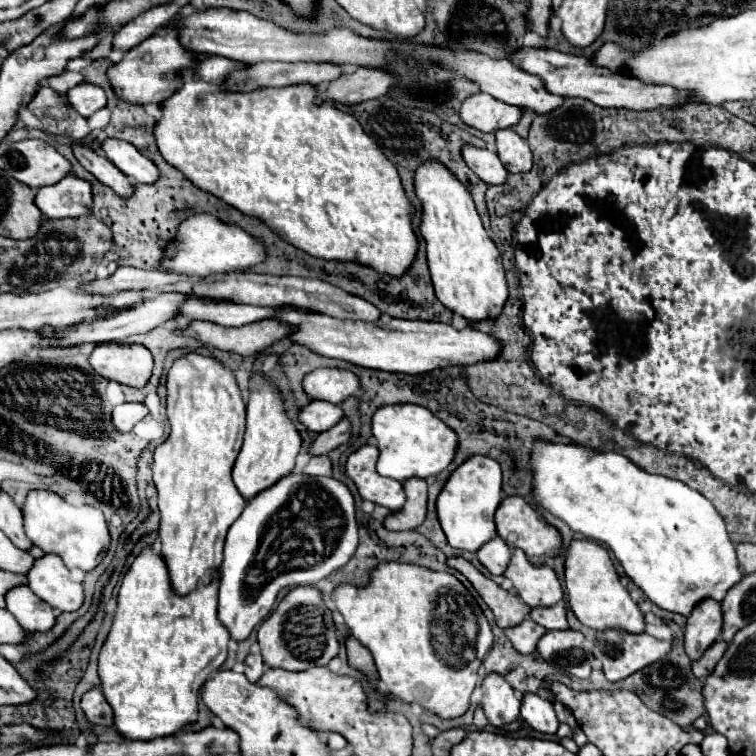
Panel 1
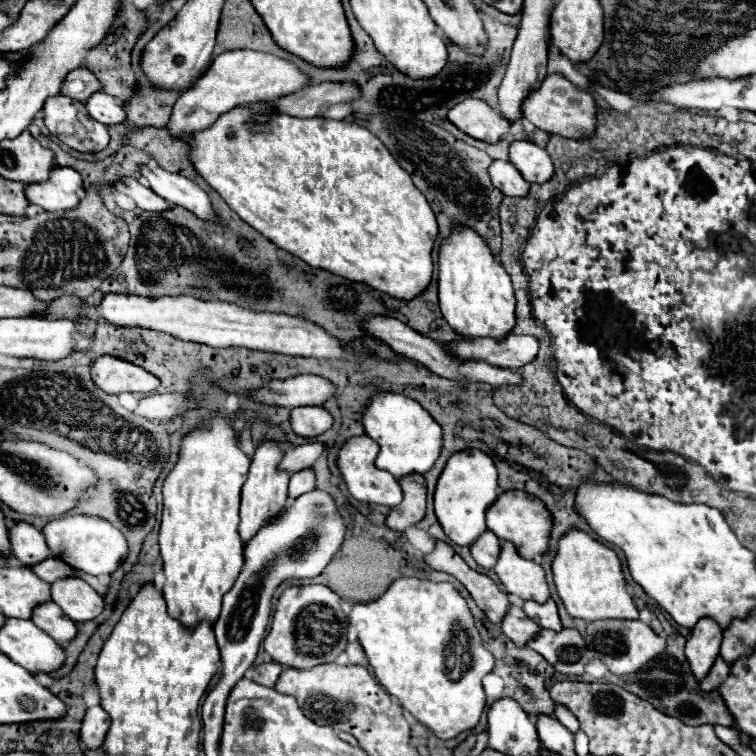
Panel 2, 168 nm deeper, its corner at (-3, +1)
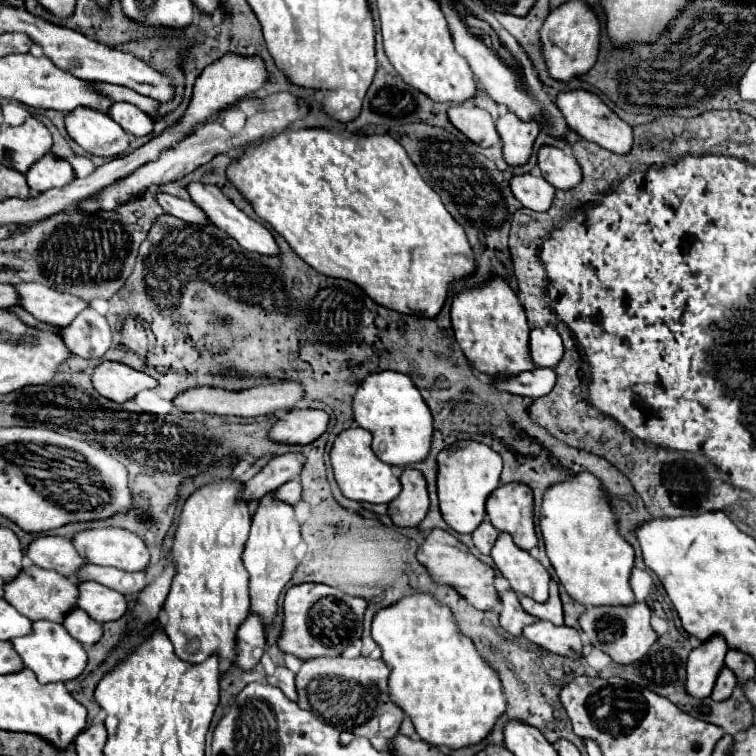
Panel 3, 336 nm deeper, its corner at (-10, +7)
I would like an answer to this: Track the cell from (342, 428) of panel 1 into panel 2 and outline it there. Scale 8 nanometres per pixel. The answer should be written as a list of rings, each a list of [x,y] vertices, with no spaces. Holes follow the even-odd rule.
[[[308,442],[302,446],[294,446],[284,454],[280,468],[290,474],[306,470],[316,462],[316,458],[322,454],[322,450],[324,450],[324,444],[320,444],[320,442]]]

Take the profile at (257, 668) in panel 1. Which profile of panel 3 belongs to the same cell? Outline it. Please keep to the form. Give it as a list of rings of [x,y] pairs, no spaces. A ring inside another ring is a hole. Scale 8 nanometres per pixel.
[[[277,666],[275,672],[271,676],[267,676],[267,682],[281,688],[283,694],[291,700],[297,700],[297,692],[295,692],[295,674],[285,668],[285,666]]]

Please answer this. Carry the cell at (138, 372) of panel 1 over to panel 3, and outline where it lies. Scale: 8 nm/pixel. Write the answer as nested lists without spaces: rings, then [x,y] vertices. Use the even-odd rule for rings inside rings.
[[[103,360],[93,372],[93,386],[101,396],[121,404],[145,388],[155,388],[157,380],[127,364]]]

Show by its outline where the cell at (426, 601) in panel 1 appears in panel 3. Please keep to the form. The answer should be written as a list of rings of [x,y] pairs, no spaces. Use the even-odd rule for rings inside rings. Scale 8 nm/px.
[[[413,592],[377,610],[371,634],[383,652],[381,660],[391,668],[391,698],[411,716],[425,742],[447,748],[477,744],[505,712],[507,704],[497,670],[459,630],[451,608],[439,604],[429,592]]]

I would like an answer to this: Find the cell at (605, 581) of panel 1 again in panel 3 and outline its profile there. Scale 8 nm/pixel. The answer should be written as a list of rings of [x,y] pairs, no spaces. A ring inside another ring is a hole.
[[[579,474],[551,486],[543,496],[539,524],[555,574],[573,600],[583,606],[635,604],[635,594],[629,584],[635,554],[631,544],[619,536],[615,516],[595,476]]]

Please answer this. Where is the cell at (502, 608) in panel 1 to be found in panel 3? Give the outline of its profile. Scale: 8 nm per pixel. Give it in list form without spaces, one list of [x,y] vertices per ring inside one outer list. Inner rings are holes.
[[[431,530],[431,534],[425,538],[423,546],[417,550],[417,560],[431,572],[431,576],[437,582],[451,584],[459,594],[463,594],[475,608],[479,610],[497,610],[501,600],[495,590],[495,570],[481,560],[477,560],[469,548],[459,542],[455,536],[451,536],[445,530]]]

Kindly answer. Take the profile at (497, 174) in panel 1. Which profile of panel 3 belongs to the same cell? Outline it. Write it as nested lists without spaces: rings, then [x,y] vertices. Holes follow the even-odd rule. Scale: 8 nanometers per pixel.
[[[531,172],[527,174],[513,174],[509,180],[509,186],[513,190],[513,196],[531,210],[547,210],[551,206],[555,188],[543,180],[541,176],[533,176]]]

